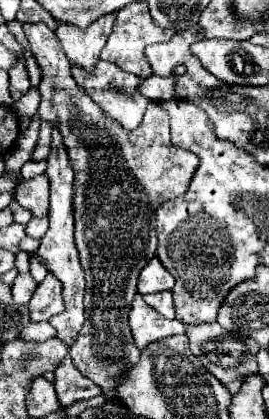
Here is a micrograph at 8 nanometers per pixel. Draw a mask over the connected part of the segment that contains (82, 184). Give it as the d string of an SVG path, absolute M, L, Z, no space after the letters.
M22 25L26 39L32 47L32 53L42 69L42 81L38 85L42 103L38 107L38 115L44 121L56 123L58 131L62 133L64 147L68 151L72 169L74 169L74 241L80 253L80 263L86 277L86 293L84 293L84 327L76 341L70 347L70 355L74 365L92 379L96 385L100 385L102 395L106 401L116 401L116 385L120 383L118 377L124 377L132 365L138 363L140 349L134 345L130 325L128 325L128 313L130 303L136 295L138 275L142 267L156 255L158 239L154 231L156 221L156 209L162 201L168 201L170 197L178 197L186 193L190 179L198 167L198 157L194 153L182 151L180 147L174 147L170 141L170 123L166 117L166 111L156 103L150 101L142 125L134 131L122 129L122 125L114 123L110 117L104 117L102 109L88 97L74 81L72 67L56 39L56 35L46 25Z

